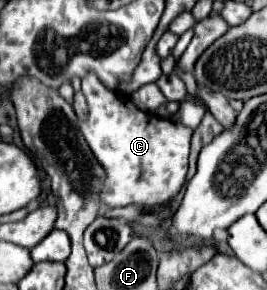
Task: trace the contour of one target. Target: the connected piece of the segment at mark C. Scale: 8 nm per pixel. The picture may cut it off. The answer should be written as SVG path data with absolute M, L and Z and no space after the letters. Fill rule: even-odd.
M87 73L81 85L89 105L89 115L81 123L81 133L105 171L103 189L99 191L101 205L157 205L177 195L187 179L189 141L193 131L181 123L143 113L127 95L121 97L121 93L107 89L95 73Z

